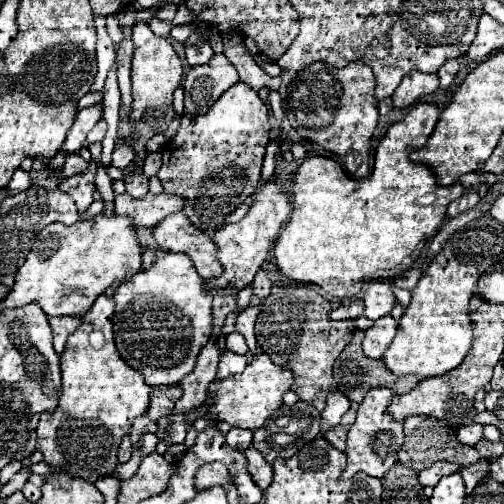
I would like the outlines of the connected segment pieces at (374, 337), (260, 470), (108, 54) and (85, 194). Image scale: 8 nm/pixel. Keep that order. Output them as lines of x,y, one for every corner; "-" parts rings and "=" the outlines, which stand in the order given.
390,314
378,318
368,330
364,330
364,340
362,340
364,354
368,358
382,358
394,334
396,334
396,320
=
248,448
246,452
246,460
248,460
248,472
252,474
252,478
254,478
254,482
262,488
262,490
266,490
268,486
270,486
270,482
272,482
272,466
264,460
264,456
258,452
258,450
254,450
254,448
=
95,16
94,26
97,32
96,56
98,56
98,74
96,74
96,82
92,90
102,90
108,70
114,66
116,62
116,54
114,54
114,44
110,40
106,30
106,19
104,16
=
90,160
88,168
84,172
60,182
60,188
66,190
66,194
70,194
74,198
80,214
84,214
90,208
90,204
94,202
94,178
96,178
98,166
100,164
96,160

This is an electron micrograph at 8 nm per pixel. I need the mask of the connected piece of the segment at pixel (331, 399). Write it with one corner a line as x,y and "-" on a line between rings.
332,390
326,398
326,408
322,410
322,432
334,428
340,422
340,418
348,412
350,404
352,402
342,392

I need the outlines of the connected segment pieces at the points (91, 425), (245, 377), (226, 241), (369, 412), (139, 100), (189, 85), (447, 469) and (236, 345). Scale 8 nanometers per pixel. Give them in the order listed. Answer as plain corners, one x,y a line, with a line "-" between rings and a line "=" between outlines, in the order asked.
100,296
86,316
82,316
82,326
68,338
66,350
60,358
62,368
62,392
60,402
54,412
42,412
36,434
38,434
38,450
44,454
44,462
56,472
70,474
74,478
82,478
86,482
96,482
98,478
110,476
116,468
116,450
124,436
130,434
132,422
146,414
150,404
150,392
152,388
142,380
142,374
120,358
116,346
114,346
114,334
112,334
112,318
108,318
114,312
114,304
=
260,354
246,366
242,374
234,374
216,384
210,384
210,392
216,398
214,406
210,408
210,414
216,416
218,420
228,422
230,426
256,430
282,406
282,396
286,390
290,390
290,384
292,384
290,368
282,368
274,364
268,358
268,354
=
276,174
268,182
260,184
250,198
252,198
252,202
250,202
250,208
248,208
246,216
240,222
228,224
228,226
220,228
214,234
214,242
218,244
218,260
224,266
224,274
218,280
206,282
206,288
208,290
226,288
228,284
232,284
234,288
240,290
246,284
250,284
254,280
256,272
260,270
260,266
264,264
270,248
278,240
284,222
290,216
290,210
292,208
290,208
290,202
288,202
288,194
278,184
=
370,390
364,396
362,404
358,404
356,422
348,430
348,440
346,440
348,464
346,470
342,472
342,478
352,478
356,472
366,472
368,476
382,478
392,468
392,462
396,462
396,454
402,446
404,434
402,434
402,422
394,420
386,412
392,396
394,394
390,390
=
138,22
132,28
132,40
134,40
134,56
132,56
132,110
130,110
130,118
126,120
130,130
136,130
140,134
140,138
136,142
130,140
132,148
142,146
150,140
150,136
154,136
154,132
164,132
168,128
168,124
172,122
172,94
176,90
176,86
182,80
182,62
178,58
178,54
174,52
172,44
162,38
156,36
146,22
=
198,66
184,78
184,116
198,116
200,106
214,104
232,84
236,84
238,72
234,66
=
436,462
436,464
432,464
430,468
422,470
422,472
418,474
418,480
420,480
422,486
434,486
434,484
438,484
438,480
440,480
442,476
452,474
454,470
460,470
460,466
458,466
458,464
450,464
450,462
=
237,331
228,334
226,337
226,348
236,354
245,355
249,348
245,338

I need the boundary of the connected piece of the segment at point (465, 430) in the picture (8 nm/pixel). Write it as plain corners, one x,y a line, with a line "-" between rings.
476,422
466,424
466,426
462,426
458,430
460,442
466,442
466,444
476,444
476,442
482,440
482,436
484,436
484,426
482,424
476,424

